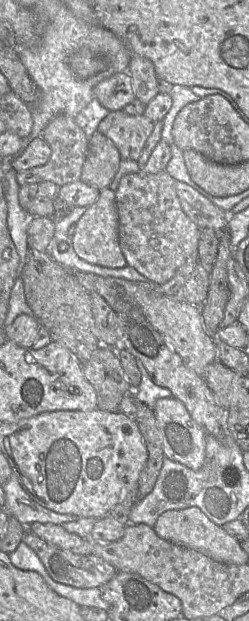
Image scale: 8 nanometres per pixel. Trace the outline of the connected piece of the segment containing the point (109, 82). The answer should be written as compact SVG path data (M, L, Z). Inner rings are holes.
M127 71L115 73L102 80L93 91L96 99L109 111L121 111L136 99L132 79Z

